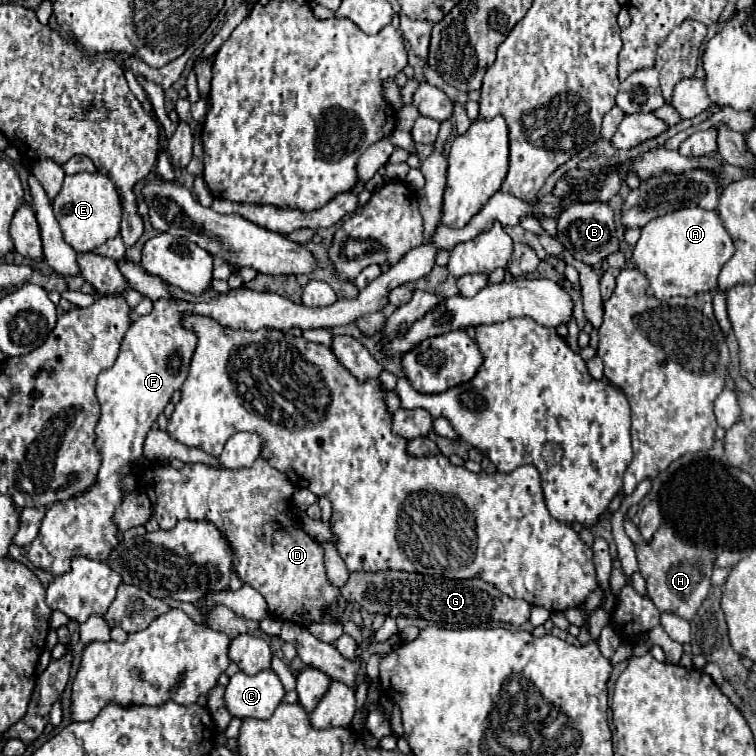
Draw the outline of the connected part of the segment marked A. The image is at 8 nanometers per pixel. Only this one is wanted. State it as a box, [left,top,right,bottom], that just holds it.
[631,207,735,299]

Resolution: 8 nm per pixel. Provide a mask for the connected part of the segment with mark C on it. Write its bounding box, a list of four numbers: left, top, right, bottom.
[225,669,285,719]

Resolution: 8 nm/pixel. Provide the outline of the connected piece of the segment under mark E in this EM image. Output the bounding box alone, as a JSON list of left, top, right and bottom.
[53,173,121,253]

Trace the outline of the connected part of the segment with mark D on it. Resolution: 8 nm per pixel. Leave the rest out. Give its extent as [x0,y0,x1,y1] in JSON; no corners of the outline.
[139,457,347,627]

